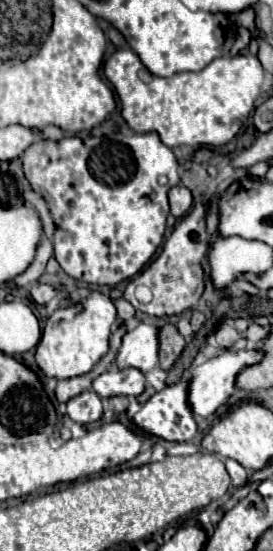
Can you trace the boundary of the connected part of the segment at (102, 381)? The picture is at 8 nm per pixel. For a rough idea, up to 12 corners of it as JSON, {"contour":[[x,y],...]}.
{"contour":[[113,367],[93,381],[97,397],[137,397],[145,377]]}

